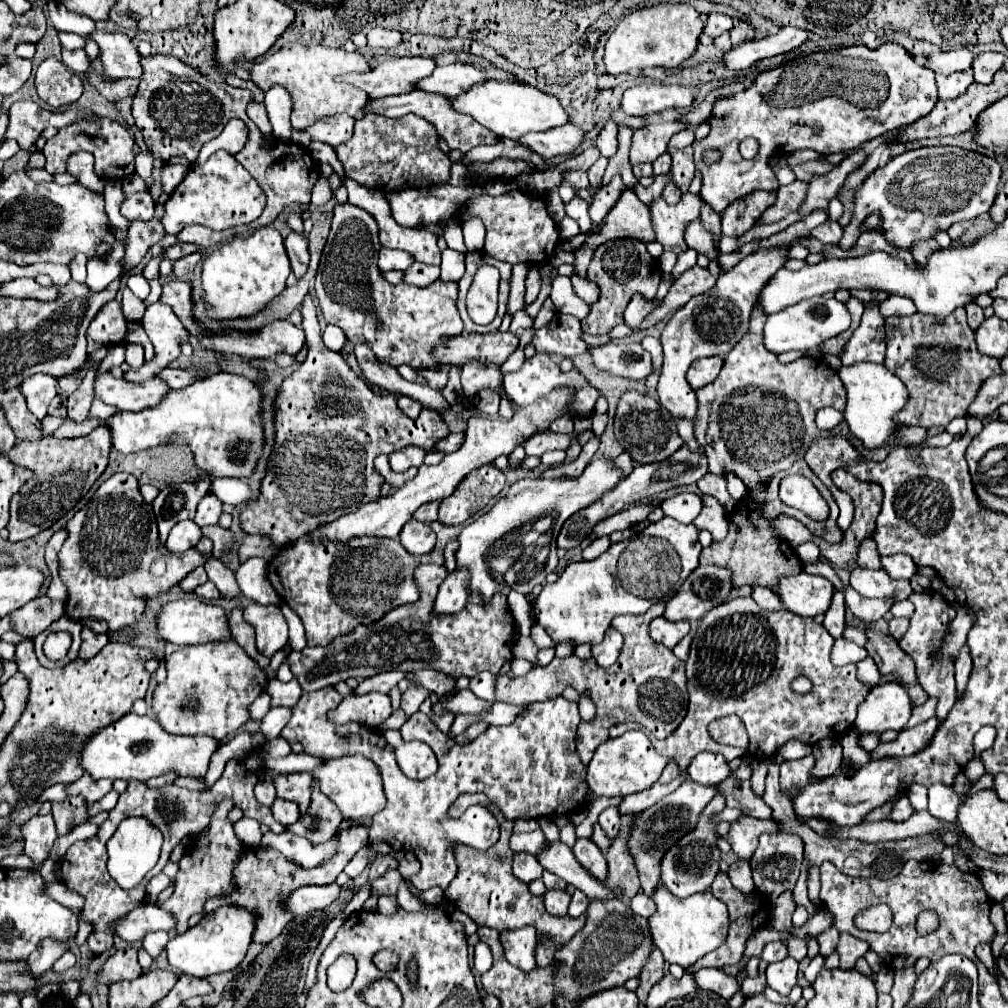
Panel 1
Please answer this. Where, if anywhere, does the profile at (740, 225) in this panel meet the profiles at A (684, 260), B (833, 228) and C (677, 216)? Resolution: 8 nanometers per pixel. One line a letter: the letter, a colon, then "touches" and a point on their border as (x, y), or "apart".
A: apart
B: apart
C: apart

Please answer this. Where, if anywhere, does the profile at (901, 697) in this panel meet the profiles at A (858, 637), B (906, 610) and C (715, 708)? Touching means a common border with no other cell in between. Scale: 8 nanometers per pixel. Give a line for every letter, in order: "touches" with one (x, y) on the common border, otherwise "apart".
A: apart
B: apart
C: touches (857, 707)

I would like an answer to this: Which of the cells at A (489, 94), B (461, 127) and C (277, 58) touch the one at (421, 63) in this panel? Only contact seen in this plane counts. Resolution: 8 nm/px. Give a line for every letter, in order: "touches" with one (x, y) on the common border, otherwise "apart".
A: apart
B: touches (394, 95)
C: touches (358, 85)

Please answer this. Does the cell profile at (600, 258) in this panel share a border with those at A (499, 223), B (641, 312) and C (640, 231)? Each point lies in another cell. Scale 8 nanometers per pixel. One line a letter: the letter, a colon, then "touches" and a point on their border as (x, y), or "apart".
A: apart
B: touches (631, 299)
C: touches (612, 240)

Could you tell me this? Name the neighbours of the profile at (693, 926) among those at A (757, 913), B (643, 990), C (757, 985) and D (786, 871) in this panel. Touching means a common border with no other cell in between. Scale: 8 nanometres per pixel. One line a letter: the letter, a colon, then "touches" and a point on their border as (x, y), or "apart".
A: touches (727, 932)
B: touches (661, 953)
C: apart
D: apart

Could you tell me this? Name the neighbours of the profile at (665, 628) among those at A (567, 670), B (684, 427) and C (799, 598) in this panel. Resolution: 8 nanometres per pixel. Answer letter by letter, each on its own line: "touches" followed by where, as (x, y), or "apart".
A: touches (653, 638)
B: apart
C: apart

